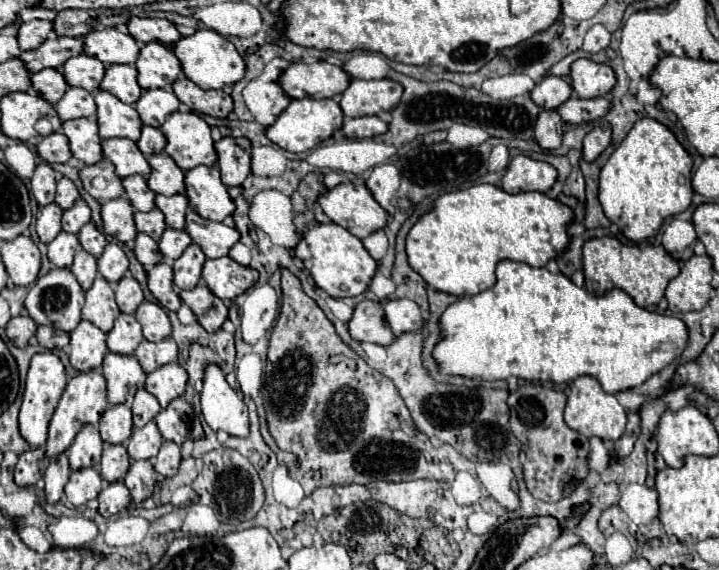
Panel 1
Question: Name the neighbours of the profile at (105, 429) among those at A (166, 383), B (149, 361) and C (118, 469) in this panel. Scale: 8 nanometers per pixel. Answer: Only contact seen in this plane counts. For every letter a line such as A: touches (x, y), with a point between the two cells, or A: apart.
A: apart
B: apart
C: touches (114, 444)

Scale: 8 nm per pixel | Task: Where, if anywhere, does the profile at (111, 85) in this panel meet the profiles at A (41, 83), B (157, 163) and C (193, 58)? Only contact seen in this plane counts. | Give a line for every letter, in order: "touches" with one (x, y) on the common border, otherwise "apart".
A: apart
B: apart
C: apart

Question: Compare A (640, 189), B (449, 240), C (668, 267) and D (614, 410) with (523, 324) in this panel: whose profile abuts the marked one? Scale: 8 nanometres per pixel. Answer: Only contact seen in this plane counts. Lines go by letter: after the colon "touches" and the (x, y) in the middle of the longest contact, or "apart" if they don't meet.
A: apart
B: touches (495, 274)
C: touches (623, 292)
D: touches (595, 380)

